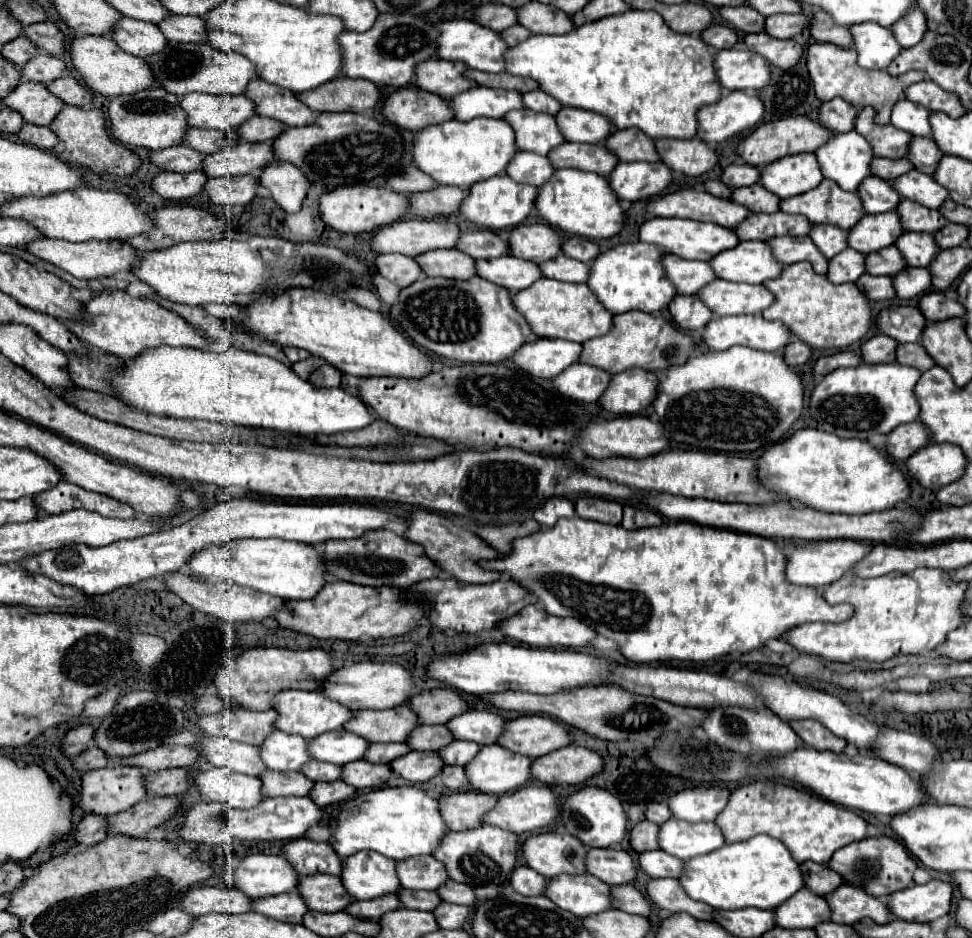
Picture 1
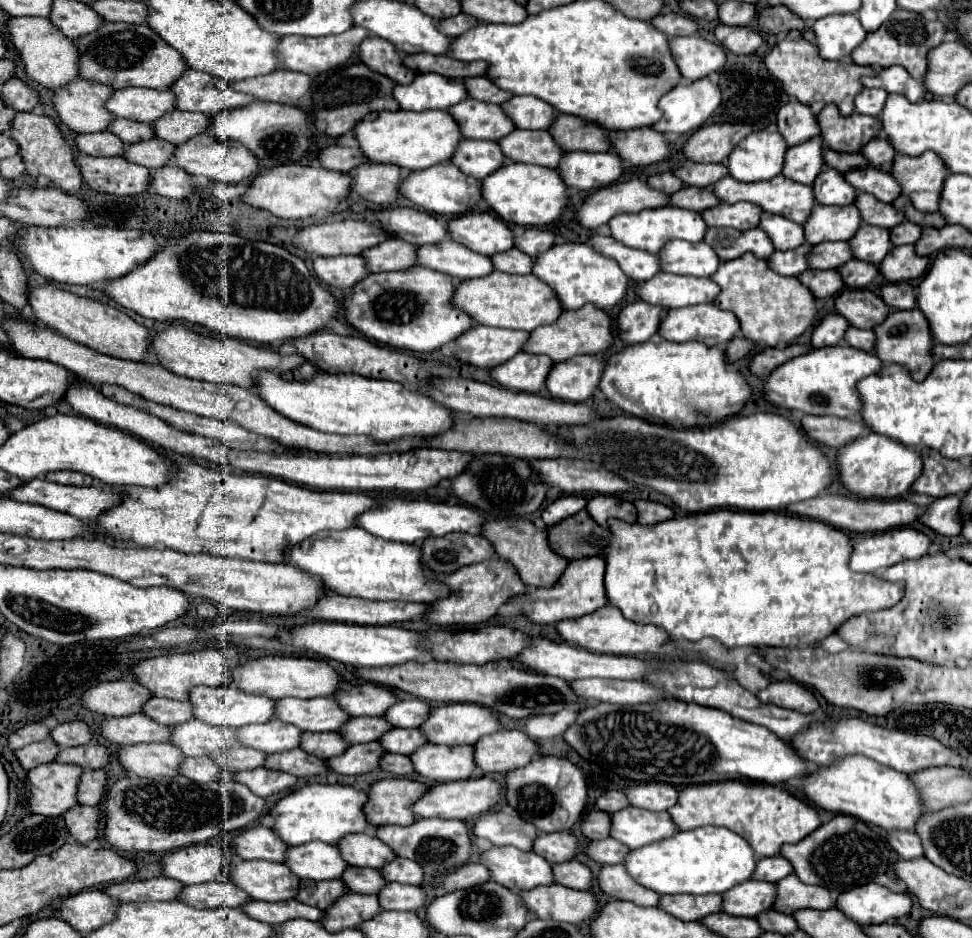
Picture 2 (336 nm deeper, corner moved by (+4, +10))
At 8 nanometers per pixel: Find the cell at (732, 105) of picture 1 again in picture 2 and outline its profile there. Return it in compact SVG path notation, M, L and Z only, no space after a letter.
M707 78L691 84L677 84L659 100L663 116L651 128L675 134L693 132L715 112L717 104L721 104L721 92L717 92L717 84Z

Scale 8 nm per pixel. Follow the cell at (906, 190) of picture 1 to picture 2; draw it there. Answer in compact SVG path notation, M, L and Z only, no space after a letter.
M871 166L857 168L853 172L845 172L843 176L855 190L869 192L881 202L893 202L901 194L897 180L893 180L893 176L889 172L887 174L885 172L877 172Z

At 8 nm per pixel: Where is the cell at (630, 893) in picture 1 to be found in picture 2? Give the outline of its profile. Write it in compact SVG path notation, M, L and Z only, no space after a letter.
M569 860L569 862L561 862L561 864L553 864L553 880L561 886L567 888L575 888L575 890L589 890L591 888L591 870L577 862L577 860Z

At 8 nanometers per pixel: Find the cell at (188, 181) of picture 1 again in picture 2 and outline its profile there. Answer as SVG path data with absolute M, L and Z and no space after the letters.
M75 154L75 164L81 170L83 182L97 192L115 196L133 196L149 188L149 170L139 164L131 164L119 156L95 158Z

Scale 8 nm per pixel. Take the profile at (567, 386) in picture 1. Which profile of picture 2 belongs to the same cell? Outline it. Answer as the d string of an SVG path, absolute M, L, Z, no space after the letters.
M519 352L507 362L491 368L491 378L501 386L517 392L537 392L545 386L545 376L553 362L549 356L533 356L527 352Z

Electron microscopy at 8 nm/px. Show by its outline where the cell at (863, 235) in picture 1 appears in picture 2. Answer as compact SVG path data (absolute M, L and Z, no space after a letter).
M815 204L803 228L805 240L809 244L819 244L829 240L849 240L859 226L861 218L853 204L851 206Z

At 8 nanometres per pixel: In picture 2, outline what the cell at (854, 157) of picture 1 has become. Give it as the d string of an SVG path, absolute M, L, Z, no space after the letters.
M821 136L807 140L805 144L789 148L787 154L785 154L783 176L797 180L801 184L813 184L813 180L817 178L817 174L825 166L821 150L823 150Z

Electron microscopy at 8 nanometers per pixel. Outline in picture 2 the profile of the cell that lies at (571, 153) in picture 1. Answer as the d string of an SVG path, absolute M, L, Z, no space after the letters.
M515 130L509 136L503 136L497 144L511 162L557 168L563 156L563 150L555 144L547 130Z

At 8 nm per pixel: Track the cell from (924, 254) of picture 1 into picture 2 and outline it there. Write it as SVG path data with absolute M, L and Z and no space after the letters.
M861 224L861 228L847 244L851 248L853 258L865 260L869 264L879 264L887 256L889 248L893 248L893 244L889 244L887 228L877 228L867 224Z

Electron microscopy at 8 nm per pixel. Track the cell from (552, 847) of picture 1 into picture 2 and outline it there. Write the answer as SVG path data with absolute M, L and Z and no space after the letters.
M489 812L479 816L473 824L473 834L485 838L495 846L515 846L519 850L531 850L537 830L529 822L509 816L505 812Z

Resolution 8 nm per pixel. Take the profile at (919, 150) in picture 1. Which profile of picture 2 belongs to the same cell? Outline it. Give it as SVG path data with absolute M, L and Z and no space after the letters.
M873 138L871 142L867 142L861 148L861 154L869 162L869 166L873 166L881 172L889 172L893 166L893 158L895 158L893 148L889 148L889 144L885 144L885 140L881 140L881 138Z

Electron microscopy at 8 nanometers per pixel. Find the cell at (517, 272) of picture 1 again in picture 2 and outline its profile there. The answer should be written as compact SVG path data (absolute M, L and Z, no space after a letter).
M441 240L437 244L419 246L415 254L417 254L419 266L445 272L447 276L453 276L455 280L479 278L493 272L489 258L475 254L453 240Z

